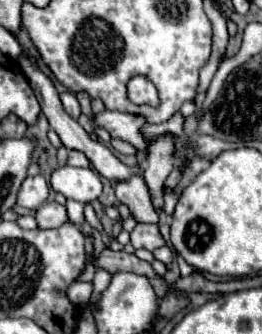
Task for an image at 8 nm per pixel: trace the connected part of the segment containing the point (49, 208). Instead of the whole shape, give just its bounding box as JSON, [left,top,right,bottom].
[37,203,67,229]

